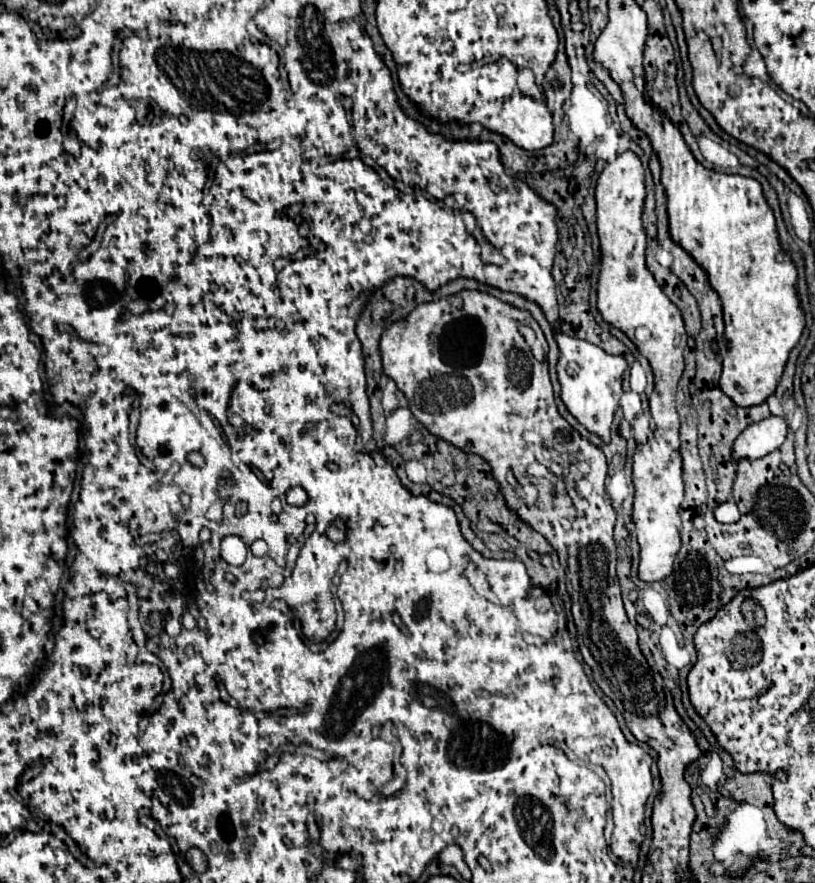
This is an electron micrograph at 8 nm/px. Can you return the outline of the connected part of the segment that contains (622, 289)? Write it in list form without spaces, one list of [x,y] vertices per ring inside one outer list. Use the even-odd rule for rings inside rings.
[[[626,151],[616,157],[616,161],[608,163],[604,171],[600,173],[598,185],[596,185],[596,205],[598,205],[598,237],[600,237],[600,249],[602,249],[602,269],[598,277],[598,311],[604,317],[606,323],[618,327],[620,331],[630,337],[630,341],[638,347],[638,351],[650,361],[654,371],[654,391],[650,395],[650,413],[652,413],[652,431],[654,437],[648,439],[646,445],[638,445],[634,453],[634,511],[632,519],[636,525],[636,535],[640,543],[640,579],[642,581],[660,581],[672,573],[674,557],[680,549],[680,505],[684,501],[684,479],[682,479],[682,457],[678,453],[680,449],[680,419],[676,413],[676,387],[680,381],[680,375],[684,371],[684,359],[682,353],[686,349],[686,331],[682,323],[680,309],[662,293],[660,285],[654,281],[652,273],[646,269],[646,233],[642,229],[642,205],[646,197],[644,187],[644,169],[640,159]],[[638,327],[646,327],[650,331],[648,341],[638,341],[634,337],[634,331]]]

